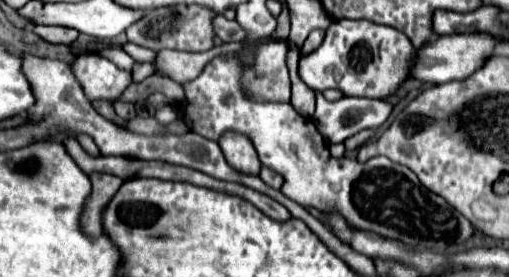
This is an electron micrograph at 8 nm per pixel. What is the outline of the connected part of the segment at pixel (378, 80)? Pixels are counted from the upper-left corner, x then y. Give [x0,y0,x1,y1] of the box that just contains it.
[299,19,415,99]

